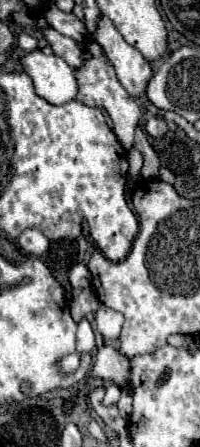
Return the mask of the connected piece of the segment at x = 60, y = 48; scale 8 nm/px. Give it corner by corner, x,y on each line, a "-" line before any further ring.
38,17
38,29
44,31
44,37
46,37
46,41
50,43
54,55
62,57
72,69
80,69
80,67
84,65
82,47
80,47
74,39
64,37
64,35
60,35
60,33
54,31
54,29
46,29
46,25
48,25
46,19
44,19
44,17

